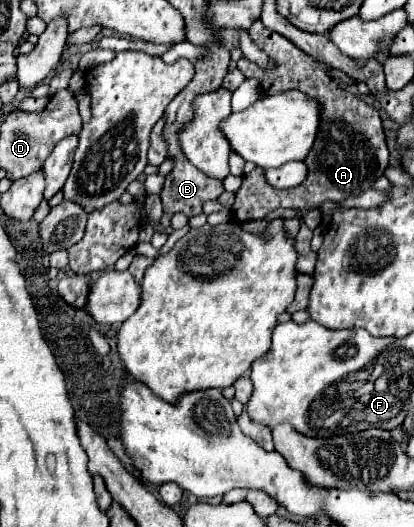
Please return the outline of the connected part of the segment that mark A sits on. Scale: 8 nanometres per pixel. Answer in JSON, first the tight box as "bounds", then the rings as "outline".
{"bounds":[232,19,388,221],"outline":[[[256,19],[250,25],[248,35],[272,59],[274,69],[260,69],[256,63],[248,61],[246,57],[238,59],[238,69],[246,77],[258,79],[266,95],[284,93],[288,89],[300,89],[310,97],[318,99],[322,105],[322,123],[320,123],[320,137],[316,137],[316,143],[306,157],[306,165],[308,165],[306,181],[294,189],[274,189],[266,181],[264,169],[254,167],[254,171],[244,175],[242,187],[236,193],[236,201],[232,205],[232,213],[236,215],[236,219],[238,221],[262,219],[278,207],[310,211],[310,209],[316,209],[324,199],[344,201],[348,197],[354,197],[370,189],[374,181],[384,175],[388,167],[388,149],[384,141],[380,113],[366,101],[358,99],[354,93],[342,89],[330,77],[332,67],[328,63],[312,59],[296,45],[292,45],[286,37],[266,29],[260,19]]]}

